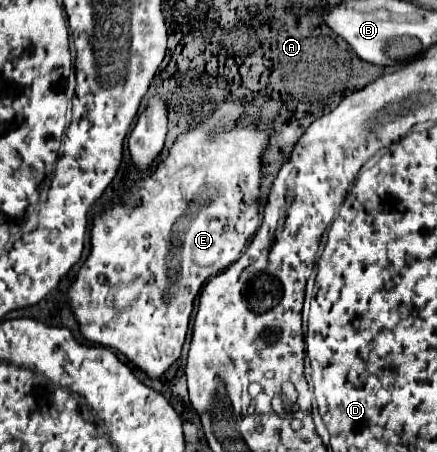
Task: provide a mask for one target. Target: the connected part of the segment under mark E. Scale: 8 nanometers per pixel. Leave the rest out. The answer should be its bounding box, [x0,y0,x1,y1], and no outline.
[68,102,268,378]

